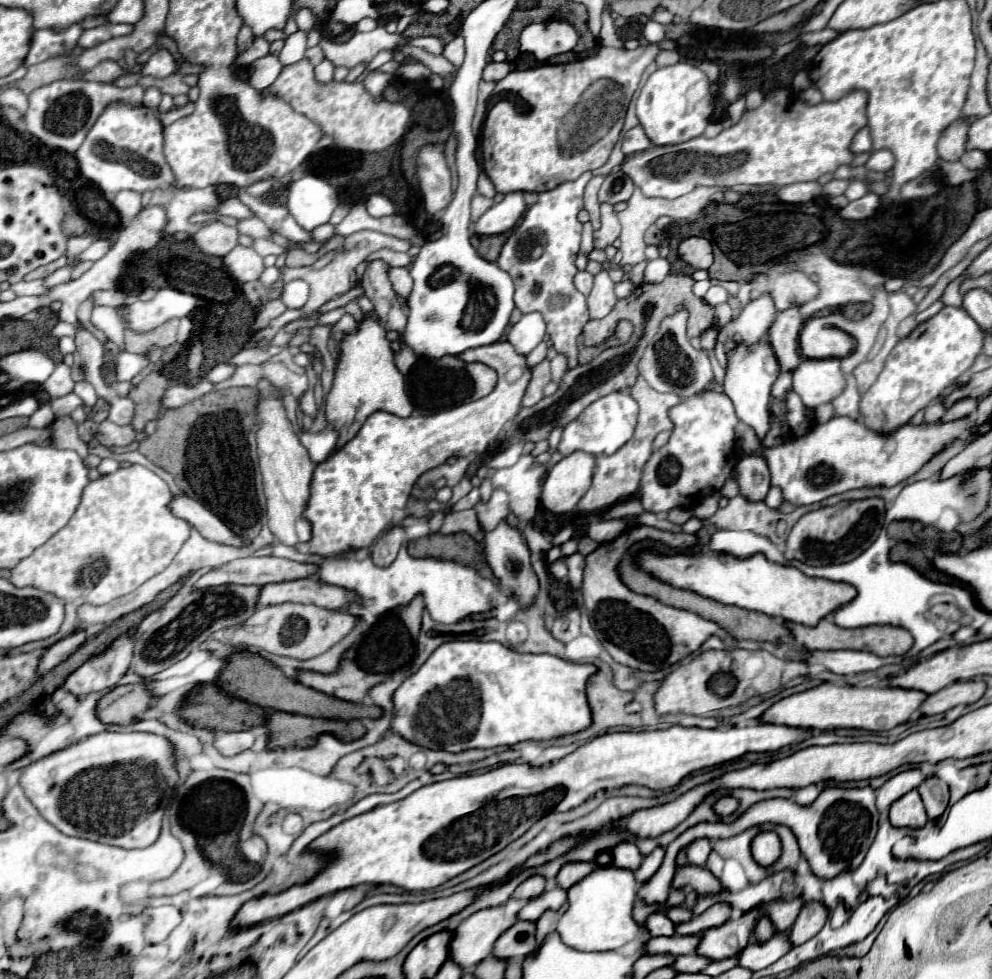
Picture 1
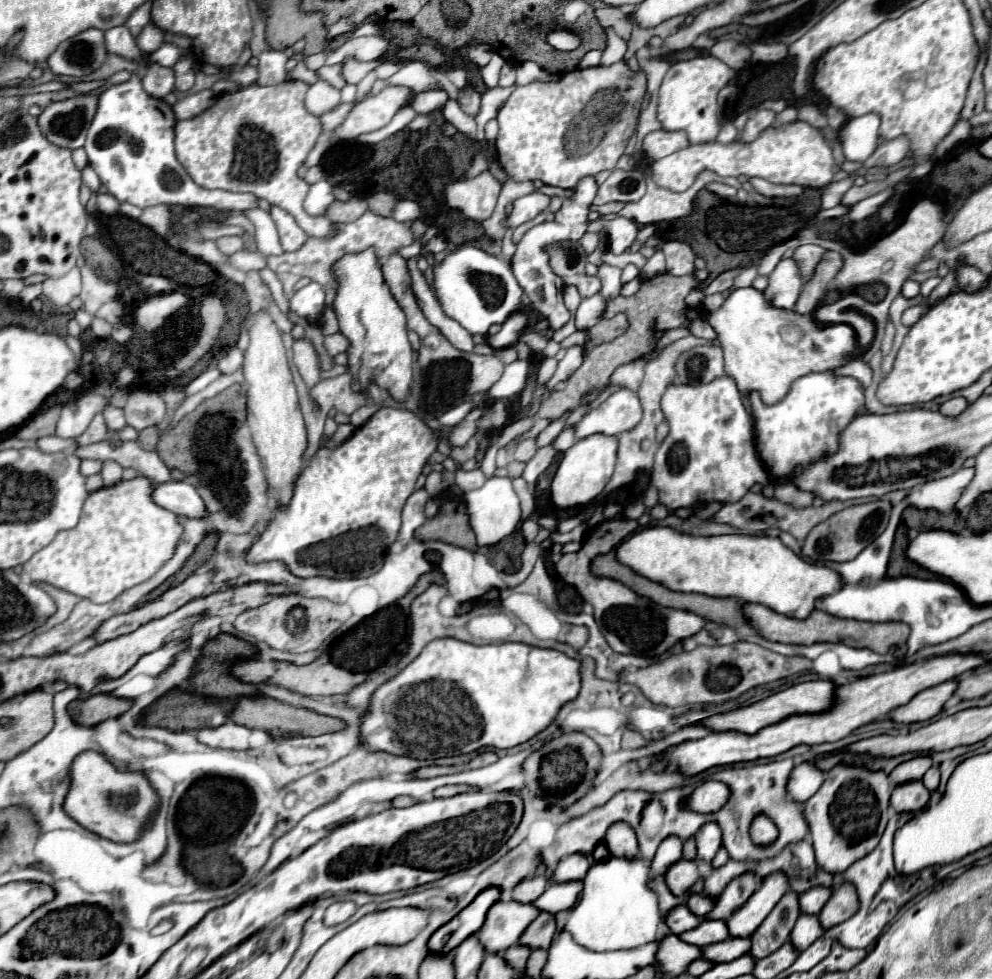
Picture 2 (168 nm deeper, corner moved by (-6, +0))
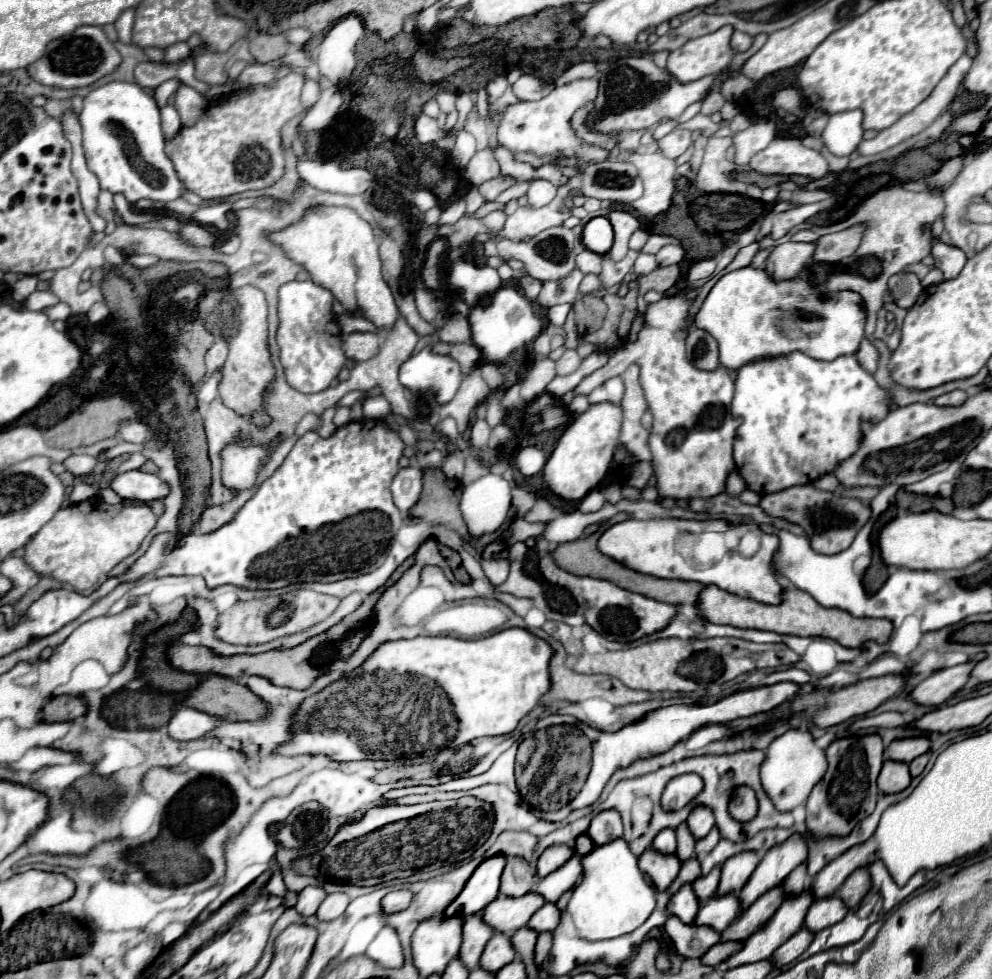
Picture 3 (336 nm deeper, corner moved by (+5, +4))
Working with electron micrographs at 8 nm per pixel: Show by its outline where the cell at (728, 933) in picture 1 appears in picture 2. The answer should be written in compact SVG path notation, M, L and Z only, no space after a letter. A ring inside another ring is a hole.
M771 874L763 880L761 888L753 892L753 896L741 906L729 920L729 936L731 938L749 938L761 922L769 916L781 896L787 892L787 878L783 874Z

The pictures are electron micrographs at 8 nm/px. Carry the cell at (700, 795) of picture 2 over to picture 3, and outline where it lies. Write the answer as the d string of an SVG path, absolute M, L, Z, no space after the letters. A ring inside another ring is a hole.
M682 774L672 778L660 798L660 806L662 810L670 812L670 810L680 810L684 808L698 792L702 790L702 778L696 774Z

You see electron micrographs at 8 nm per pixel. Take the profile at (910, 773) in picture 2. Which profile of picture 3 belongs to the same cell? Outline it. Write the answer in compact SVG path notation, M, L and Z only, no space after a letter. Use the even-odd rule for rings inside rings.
M914 736L914 738L900 738L892 740L892 744L884 750L884 758L888 760L902 760L912 762L916 756L924 754L930 748L928 736Z

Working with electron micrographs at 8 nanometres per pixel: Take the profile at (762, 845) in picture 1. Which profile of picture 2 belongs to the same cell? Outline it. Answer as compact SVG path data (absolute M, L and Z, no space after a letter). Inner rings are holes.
M757 816L751 824L751 840L757 846L771 846L771 842L775 842L775 838L779 836L777 826L767 818L767 816Z

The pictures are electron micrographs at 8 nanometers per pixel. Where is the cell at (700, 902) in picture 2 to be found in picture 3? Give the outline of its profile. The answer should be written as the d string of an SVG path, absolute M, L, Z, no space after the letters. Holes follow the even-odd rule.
M720 866L716 870L712 870L712 874L700 876L700 878L696 878L692 882L694 892L700 898L700 902L706 902L708 898L712 898L716 894L716 890L718 890L718 884L720 884Z

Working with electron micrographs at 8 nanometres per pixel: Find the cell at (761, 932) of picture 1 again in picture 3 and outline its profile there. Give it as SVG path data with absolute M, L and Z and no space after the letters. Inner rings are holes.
M804 862L800 866L796 866L784 880L784 888L786 888L786 894L800 894L804 888L806 888L806 882L808 882L808 872L806 872L806 866Z

